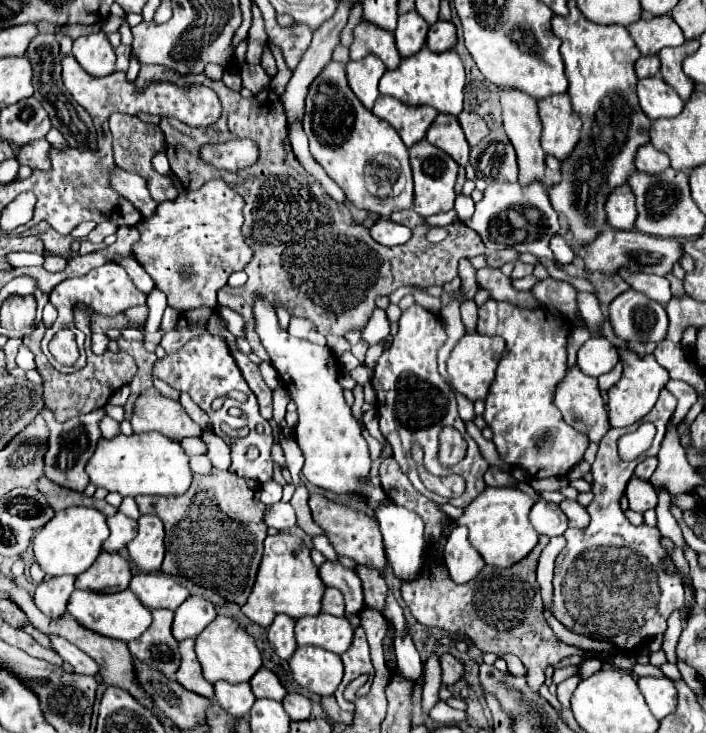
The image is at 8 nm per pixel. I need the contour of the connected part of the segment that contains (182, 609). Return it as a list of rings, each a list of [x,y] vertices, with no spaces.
[[[189,596],[177,610],[173,620],[173,636],[181,642],[185,638],[197,638],[213,620],[217,612],[213,602],[203,596]]]

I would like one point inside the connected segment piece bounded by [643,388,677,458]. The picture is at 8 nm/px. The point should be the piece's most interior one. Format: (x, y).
(663, 410)

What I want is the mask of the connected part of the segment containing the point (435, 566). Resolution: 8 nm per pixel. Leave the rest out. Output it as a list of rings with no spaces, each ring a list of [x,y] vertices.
[[[539,536],[539,544],[525,556],[525,560],[513,564],[511,568],[495,568],[483,566],[483,570],[467,584],[455,584],[443,560],[437,560],[433,544],[427,546],[421,574],[415,580],[405,580],[401,584],[401,596],[409,606],[413,618],[431,628],[443,628],[451,634],[465,636],[471,640],[481,652],[495,652],[499,654],[515,654],[527,668],[527,684],[533,686],[537,692],[543,684],[543,672],[547,666],[557,666],[563,658],[573,654],[581,656],[583,660],[589,656],[597,656],[603,664],[607,664],[615,652],[595,652],[595,650],[581,650],[577,646],[563,644],[555,638],[551,626],[543,618],[543,602],[539,594],[539,584],[535,580],[535,568],[541,550],[547,546],[549,536]]]

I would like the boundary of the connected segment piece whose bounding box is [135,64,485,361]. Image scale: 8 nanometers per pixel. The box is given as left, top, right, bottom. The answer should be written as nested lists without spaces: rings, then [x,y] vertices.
[[[142,64],[135,80],[137,90],[141,92],[148,84],[156,81],[169,81],[178,86],[195,86],[195,84],[209,86],[211,90],[215,90],[215,94],[219,96],[221,106],[223,106],[221,120],[207,128],[189,126],[175,118],[163,118],[159,122],[159,128],[163,128],[163,134],[167,138],[167,158],[169,158],[171,170],[183,182],[183,186],[187,190],[197,190],[199,186],[203,186],[203,182],[209,182],[209,180],[217,178],[217,174],[219,174],[217,168],[211,168],[209,164],[201,162],[201,158],[199,158],[201,146],[221,144],[221,142],[227,142],[233,138],[251,138],[259,146],[259,162],[251,168],[243,168],[233,174],[227,172],[227,182],[245,200],[245,208],[243,208],[245,242],[247,244],[249,244],[249,240],[269,240],[269,242],[251,242],[253,260],[245,266],[249,280],[241,286],[241,289],[225,285],[217,294],[217,302],[219,306],[228,306],[244,317],[246,339],[251,342],[253,353],[263,361],[270,361],[270,358],[255,331],[253,303],[257,296],[265,296],[265,300],[269,300],[271,306],[273,306],[273,302],[281,302],[281,306],[287,308],[289,312],[307,312],[307,320],[311,320],[315,324],[317,332],[321,332],[323,336],[327,336],[327,334],[345,336],[351,330],[365,328],[369,316],[375,310],[377,296],[389,296],[389,294],[393,294],[393,290],[397,290],[401,286],[409,286],[409,284],[411,286],[443,286],[445,282],[451,282],[457,276],[457,262],[461,258],[485,254],[485,246],[483,246],[481,238],[477,236],[477,232],[469,230],[463,222],[449,224],[447,238],[439,244],[431,244],[427,240],[425,220],[421,216],[417,216],[413,210],[405,212],[405,216],[407,216],[405,224],[411,228],[409,242],[405,242],[403,246],[393,246],[393,248],[375,244],[375,240],[369,236],[369,230],[363,224],[353,220],[349,208],[345,204],[335,202],[323,190],[323,186],[301,166],[301,162],[297,160],[297,156],[293,152],[285,152],[287,120],[285,120],[285,110],[281,108],[281,100],[273,90],[263,90],[257,96],[251,96],[249,100],[245,100],[239,92],[233,92],[223,82],[209,80],[205,74],[181,76],[171,68],[167,69],[157,64]]]

